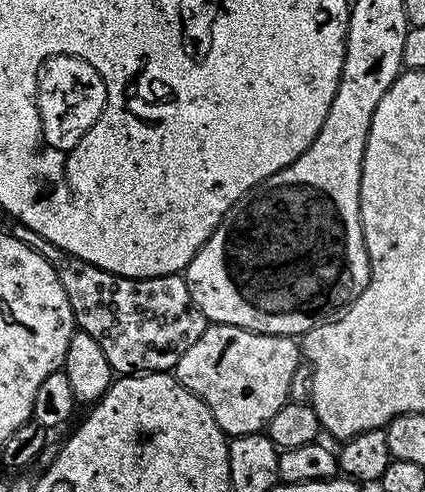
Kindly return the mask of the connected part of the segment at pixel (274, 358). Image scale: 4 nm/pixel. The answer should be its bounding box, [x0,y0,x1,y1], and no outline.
[175,323,303,437]

